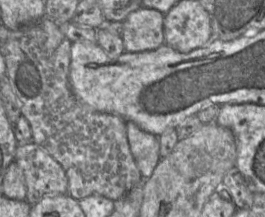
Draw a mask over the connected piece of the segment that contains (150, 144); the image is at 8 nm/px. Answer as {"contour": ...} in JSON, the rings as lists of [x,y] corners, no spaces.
{"contour":[[[127,121],[126,124],[127,140],[131,154],[145,180],[152,175],[161,159],[159,138],[143,131],[132,121]]]}

